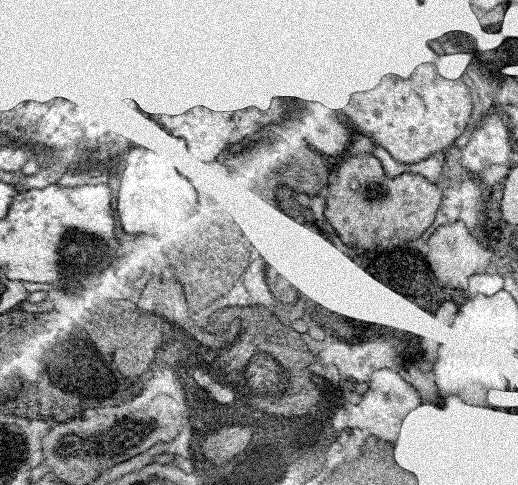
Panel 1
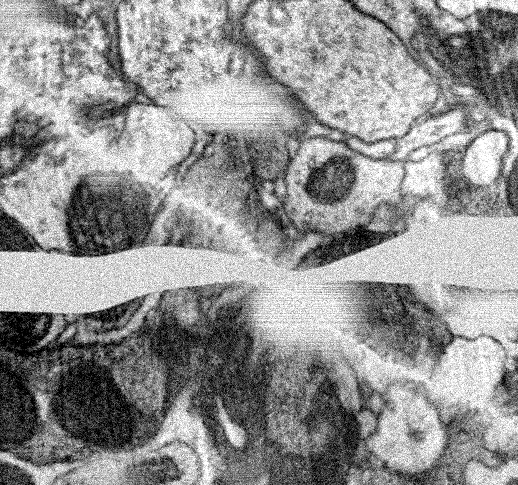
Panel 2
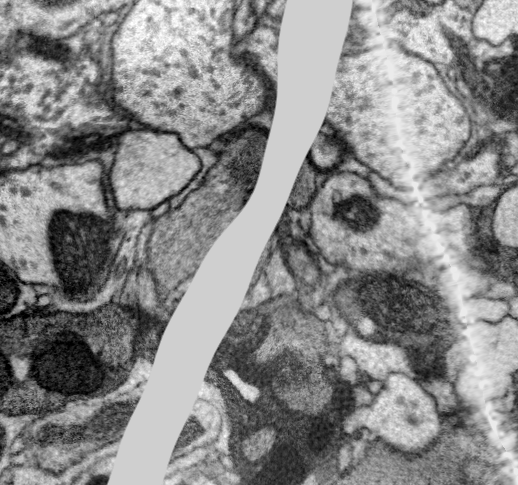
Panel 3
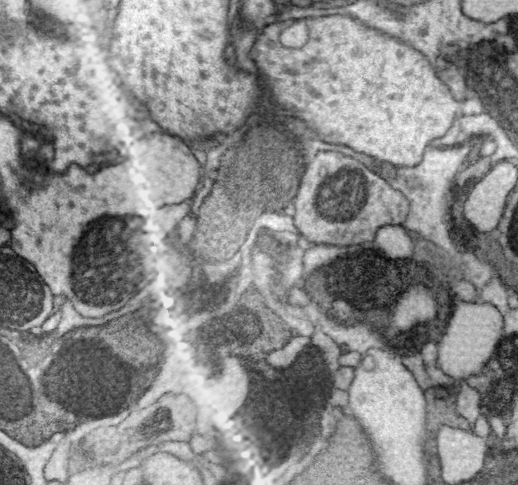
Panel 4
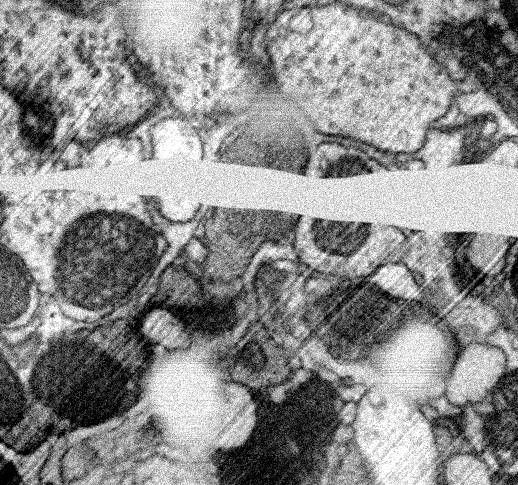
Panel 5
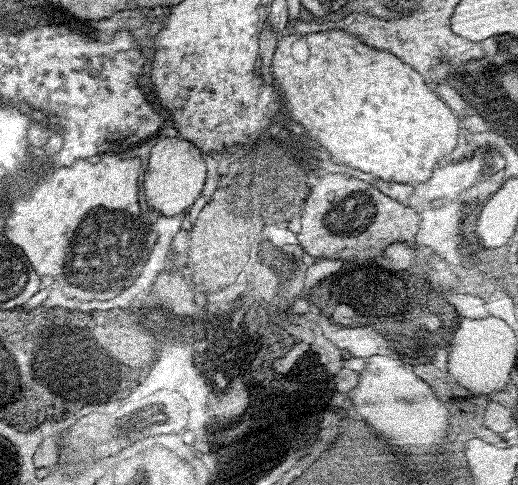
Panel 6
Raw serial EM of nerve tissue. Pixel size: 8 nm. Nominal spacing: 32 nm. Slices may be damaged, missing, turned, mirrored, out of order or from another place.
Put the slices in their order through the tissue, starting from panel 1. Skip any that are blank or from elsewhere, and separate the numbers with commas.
1, 3, 2, 6, 4, 5

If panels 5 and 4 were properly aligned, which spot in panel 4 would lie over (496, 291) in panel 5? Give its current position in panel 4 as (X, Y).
(491, 245)

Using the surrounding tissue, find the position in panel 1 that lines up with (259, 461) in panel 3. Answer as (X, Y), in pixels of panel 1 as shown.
(229, 463)

